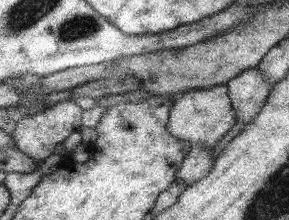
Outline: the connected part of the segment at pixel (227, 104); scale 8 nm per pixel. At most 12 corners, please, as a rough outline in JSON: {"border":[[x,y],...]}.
{"border":[[229,85],[175,101],[168,125],[216,148],[238,123]]}

